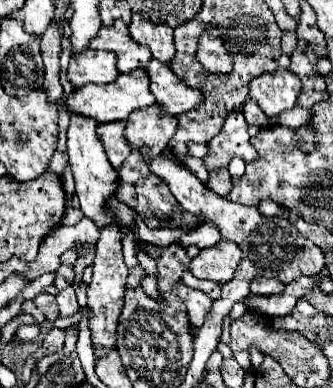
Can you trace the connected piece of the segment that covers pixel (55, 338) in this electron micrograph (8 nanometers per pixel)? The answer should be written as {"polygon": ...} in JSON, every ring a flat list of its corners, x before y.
{"polygon":[[49,329,45,335,43,335,43,349,45,351,59,351,63,347,63,341,65,341,65,329]]}

